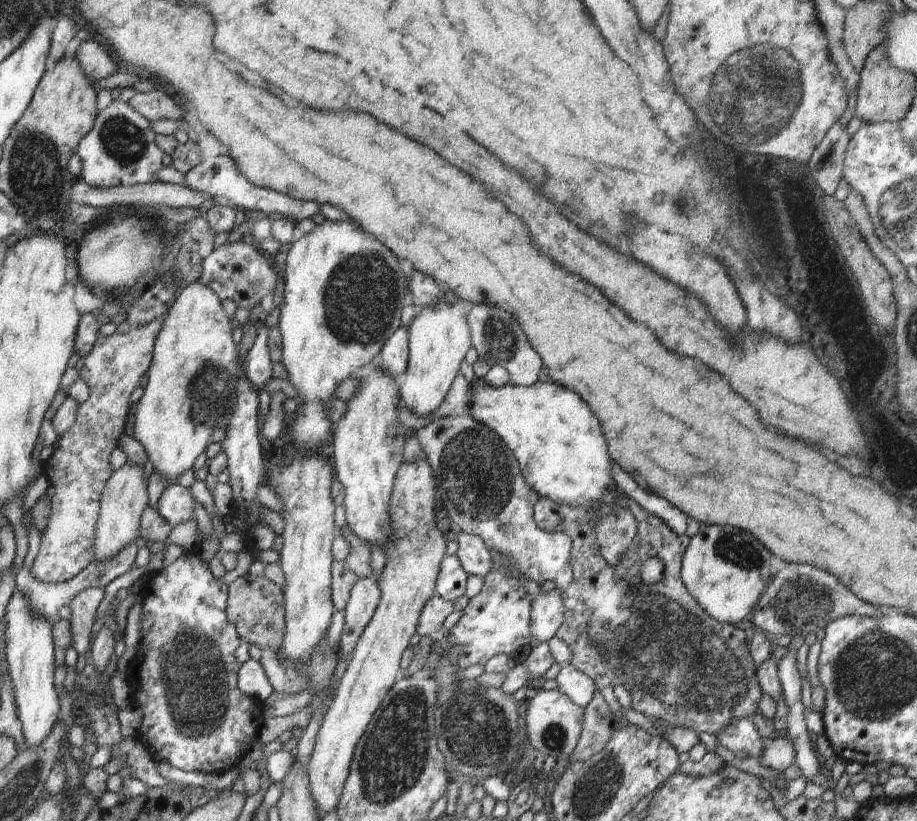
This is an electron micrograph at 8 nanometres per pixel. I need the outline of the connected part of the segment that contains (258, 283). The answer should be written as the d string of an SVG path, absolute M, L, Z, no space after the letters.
M243 241L226 242L215 248L203 259L203 271L199 281L208 285L222 301L230 298L236 306L251 310L267 294L276 288L276 275L272 271L271 260L255 244Z

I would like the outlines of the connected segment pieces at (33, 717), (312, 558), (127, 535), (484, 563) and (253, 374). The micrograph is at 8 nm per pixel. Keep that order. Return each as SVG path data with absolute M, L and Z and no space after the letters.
M18 589L12 593L5 608L5 653L19 719L27 748L39 745L48 736L58 720L60 712L58 695L54 684L55 652L53 623L46 617L33 613L28 597Z
M304 456L286 464L272 485L282 503L283 546L279 565L285 576L285 635L283 655L293 661L307 661L319 640L327 634L335 612L331 601L332 543L338 535L334 523L335 502L331 497L332 467L326 458Z
M128 461L113 471L101 494L101 507L93 541L95 560L109 559L128 543L139 542L139 524L143 510L149 505L148 483L142 467Z
M457 531L452 535L456 538L457 543L457 557L464 567L464 570L469 575L481 576L484 578L493 565L492 556L490 555L490 549L483 543L483 540L476 535L465 533L464 531Z
M261 321L256 326L257 335L252 348L247 352L244 374L258 392L264 391L272 378L272 360L268 354L269 328Z

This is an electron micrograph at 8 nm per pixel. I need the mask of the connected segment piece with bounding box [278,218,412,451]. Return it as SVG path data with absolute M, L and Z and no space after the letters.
M348 218L341 221L331 221L326 219L323 224L315 225L310 233L299 234L296 240L292 242L292 247L289 249L286 258L286 270L284 270L284 300L280 305L279 326L282 335L282 364L288 372L289 380L295 389L298 389L299 398L294 399L299 402L299 407L296 412L296 422L293 427L293 436L296 440L296 446L304 447L306 450L315 451L316 448L324 444L326 440L331 439L333 435L333 423L328 420L325 410L329 402L336 397L334 389L339 382L345 378L352 376L358 368L363 368L367 363L376 361L378 354L384 343L392 333L401 326L401 308L404 305L411 304L411 295L407 289L407 275L406 271L401 268L398 258L384 246L380 244L376 238L372 238L364 229L356 226L354 220Z

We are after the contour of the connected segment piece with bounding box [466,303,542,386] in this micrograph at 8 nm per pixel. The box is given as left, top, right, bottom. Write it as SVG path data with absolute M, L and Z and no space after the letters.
M474 303L467 315L467 323L471 332L471 345L479 352L480 358L489 365L504 367L514 385L528 386L538 381L538 372L542 368L540 356L528 344L520 326L512 320L510 314L496 306Z

